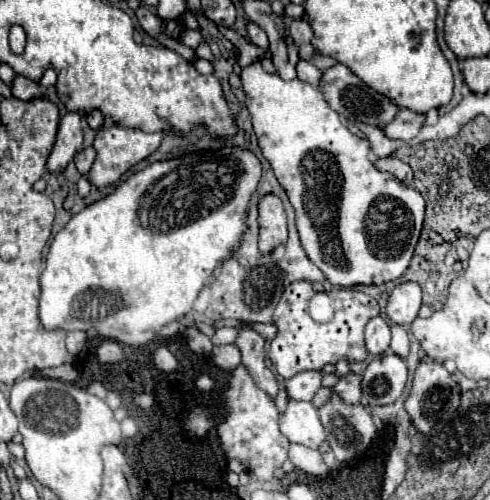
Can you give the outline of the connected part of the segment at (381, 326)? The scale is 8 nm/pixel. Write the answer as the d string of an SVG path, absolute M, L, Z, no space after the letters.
M373 318L367 328L365 328L365 344L367 344L367 352L373 356L379 356L383 352L389 350L389 342L391 342L391 332L389 332L389 324L383 318Z

